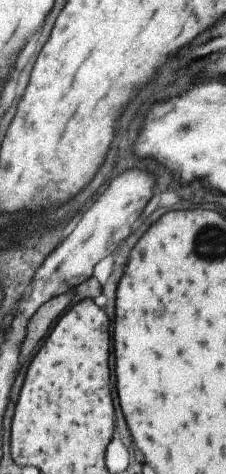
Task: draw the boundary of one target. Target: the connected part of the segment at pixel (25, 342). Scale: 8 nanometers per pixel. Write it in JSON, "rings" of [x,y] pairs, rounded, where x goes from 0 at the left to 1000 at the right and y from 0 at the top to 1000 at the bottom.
{"rings":[[[319,612],[261,622],[261,627],[217,631],[115,677],[106,709],[80,741],[84,768],[97,766],[111,753],[146,749],[146,736],[164,732],[173,715],[199,711],[199,703],[217,698],[217,686],[279,660],[279,652],[314,629]]]}

